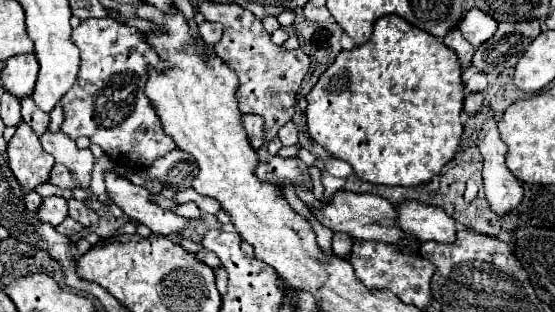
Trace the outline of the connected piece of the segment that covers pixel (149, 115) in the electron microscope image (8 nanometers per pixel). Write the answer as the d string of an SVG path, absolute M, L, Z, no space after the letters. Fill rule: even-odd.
M112 16L88 18L72 30L72 42L80 50L80 72L74 86L62 98L62 132L72 140L88 136L116 164L132 168L148 168L156 158L174 150L176 142L164 134L160 118L144 94L148 64L156 70L164 70L166 64L144 42L142 32ZM146 54L150 54L150 62Z

